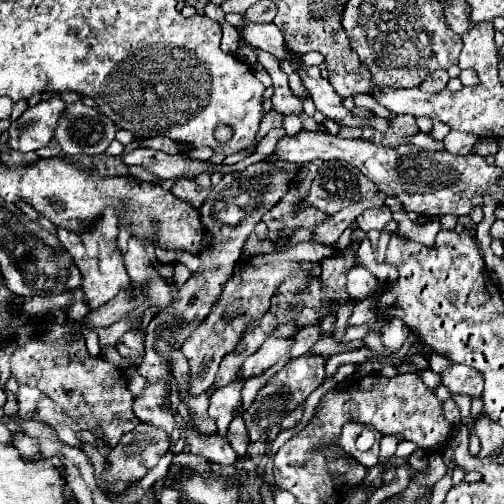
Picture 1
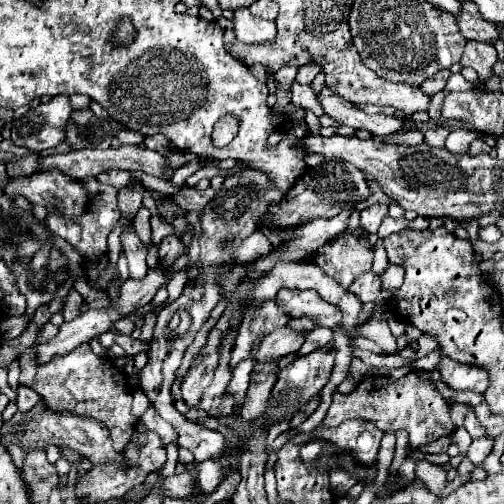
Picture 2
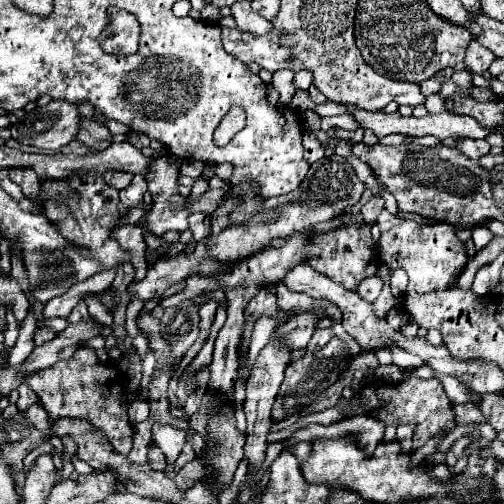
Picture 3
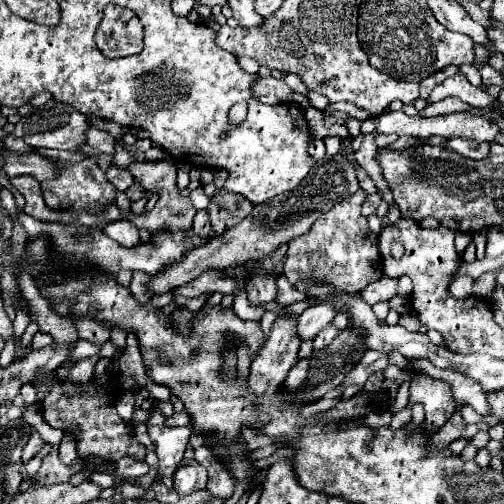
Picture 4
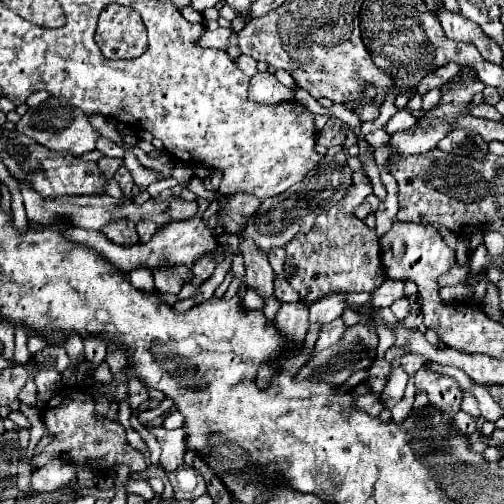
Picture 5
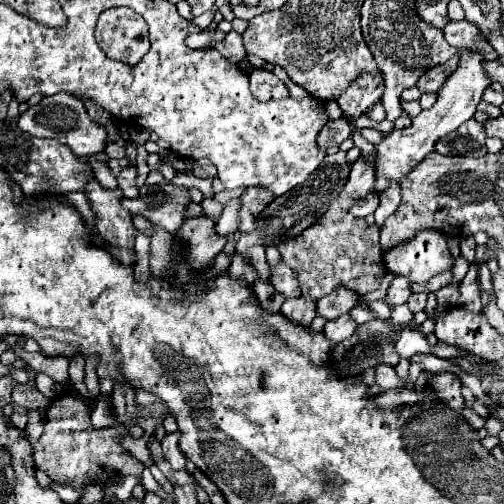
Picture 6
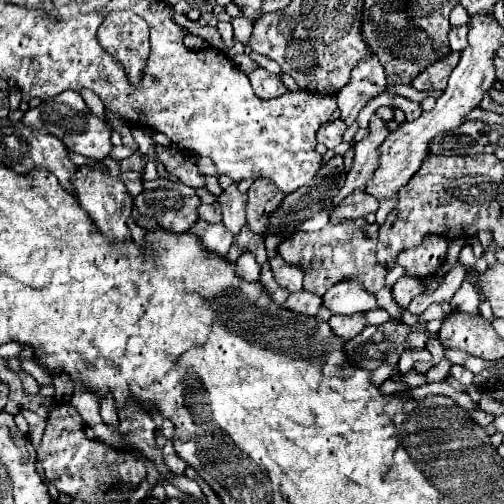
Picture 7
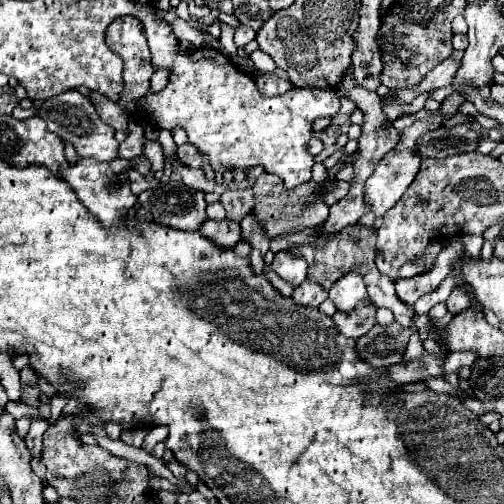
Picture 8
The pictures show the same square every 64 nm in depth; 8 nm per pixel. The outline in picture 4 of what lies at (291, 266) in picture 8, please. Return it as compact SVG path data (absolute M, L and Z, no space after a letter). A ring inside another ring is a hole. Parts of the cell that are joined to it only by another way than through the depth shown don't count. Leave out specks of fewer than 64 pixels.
M278 284L278 296L276 296L276 302L280 306L290 306L294 302L302 302L306 300L306 296L302 292L298 292L296 288L292 288L290 284Z

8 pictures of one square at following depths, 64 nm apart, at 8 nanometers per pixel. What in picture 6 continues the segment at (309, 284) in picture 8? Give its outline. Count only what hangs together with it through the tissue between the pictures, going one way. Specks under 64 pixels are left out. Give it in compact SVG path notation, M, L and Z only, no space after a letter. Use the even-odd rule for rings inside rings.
M298 296L290 298L282 304L282 314L294 322L300 322L304 326L310 326L310 322L316 316L316 298L310 296Z

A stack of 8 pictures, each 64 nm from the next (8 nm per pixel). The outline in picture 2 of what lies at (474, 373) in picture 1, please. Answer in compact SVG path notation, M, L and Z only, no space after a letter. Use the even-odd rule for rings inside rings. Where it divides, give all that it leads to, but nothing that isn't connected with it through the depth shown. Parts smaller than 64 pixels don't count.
M440 356L438 362L438 372L442 374L442 380L452 388L452 390L474 390L484 394L488 384L490 384L490 374L488 370L474 366L474 364L462 364L456 362L448 356Z

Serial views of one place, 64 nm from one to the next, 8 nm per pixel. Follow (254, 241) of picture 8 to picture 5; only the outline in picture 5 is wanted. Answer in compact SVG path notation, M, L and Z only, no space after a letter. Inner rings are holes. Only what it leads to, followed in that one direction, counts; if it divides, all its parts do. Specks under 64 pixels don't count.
M244 240L240 246L240 254L244 256L244 266L246 266L246 284L252 286L260 296L270 296L272 294L272 280L274 280L274 270L268 264L268 258L262 250L252 240Z

